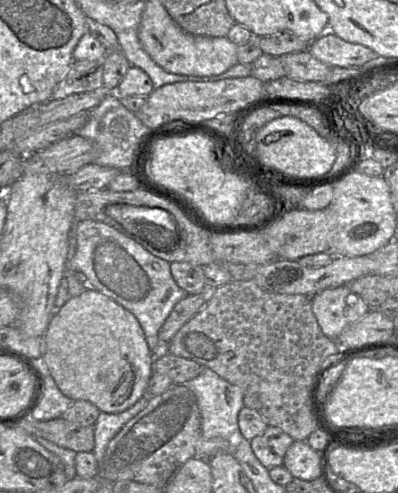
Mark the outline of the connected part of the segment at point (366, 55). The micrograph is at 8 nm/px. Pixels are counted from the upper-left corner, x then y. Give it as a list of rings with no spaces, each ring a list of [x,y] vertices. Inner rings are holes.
[[[326,31],[311,41],[309,52],[328,66],[361,66],[379,56],[372,49],[343,40],[331,31]]]

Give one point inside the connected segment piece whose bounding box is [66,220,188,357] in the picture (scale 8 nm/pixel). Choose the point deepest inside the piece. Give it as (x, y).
(117, 266)

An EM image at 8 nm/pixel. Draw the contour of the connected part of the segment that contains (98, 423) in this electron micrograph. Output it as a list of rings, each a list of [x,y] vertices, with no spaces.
[[[144,395],[133,406],[120,413],[100,412],[94,423],[94,448],[91,451],[96,460],[101,462],[105,450],[117,433],[130,421],[135,415],[141,412],[146,406],[148,397]]]

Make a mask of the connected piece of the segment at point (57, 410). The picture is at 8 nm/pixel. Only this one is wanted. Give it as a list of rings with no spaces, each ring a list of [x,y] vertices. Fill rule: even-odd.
[[[42,368],[44,390],[41,391],[31,410],[30,416],[38,421],[60,418],[75,401],[65,396],[57,387],[50,373]]]

